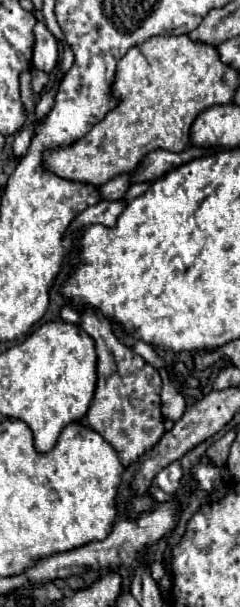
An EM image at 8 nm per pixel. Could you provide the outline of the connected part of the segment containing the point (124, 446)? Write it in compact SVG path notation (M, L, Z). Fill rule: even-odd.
M84 308L80 310L80 318L80 326L96 340L98 350L98 386L86 418L88 424L112 444L122 466L128 468L150 452L164 434L164 418L160 412L162 378L152 364L116 338L110 320L102 312Z

